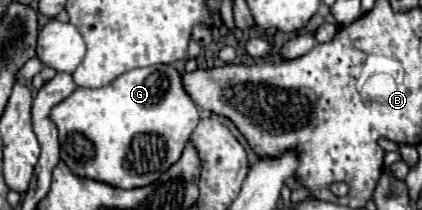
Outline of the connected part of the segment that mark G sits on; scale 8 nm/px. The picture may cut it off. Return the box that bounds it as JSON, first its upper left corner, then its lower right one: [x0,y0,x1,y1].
[51,64,199,190]

